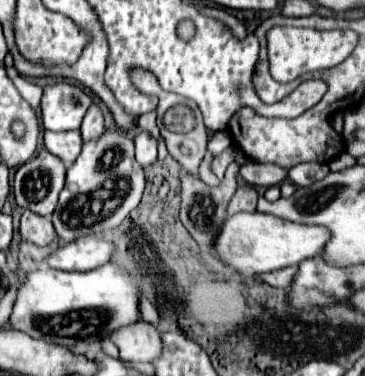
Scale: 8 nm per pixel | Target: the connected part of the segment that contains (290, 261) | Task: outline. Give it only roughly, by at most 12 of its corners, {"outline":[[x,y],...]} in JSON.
{"outline":[[235,213],[215,241],[239,273],[295,267],[331,233],[269,213]]}

